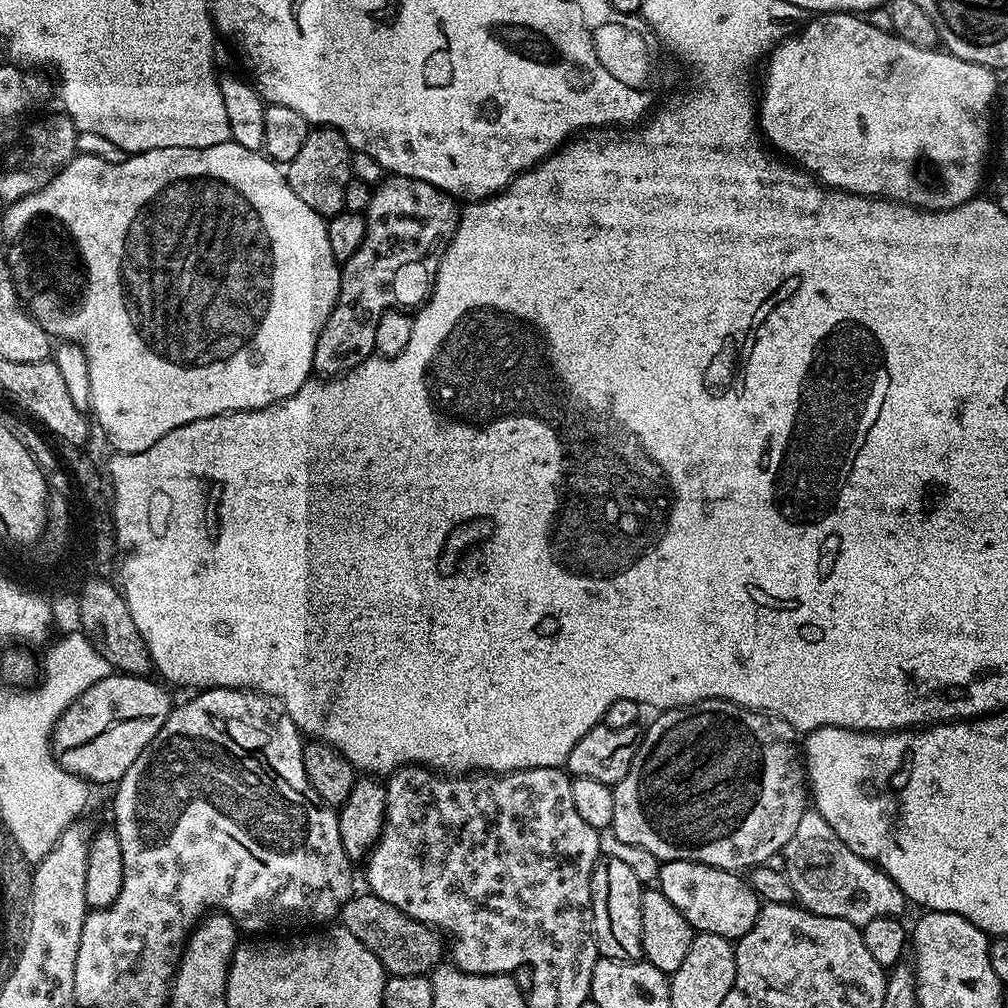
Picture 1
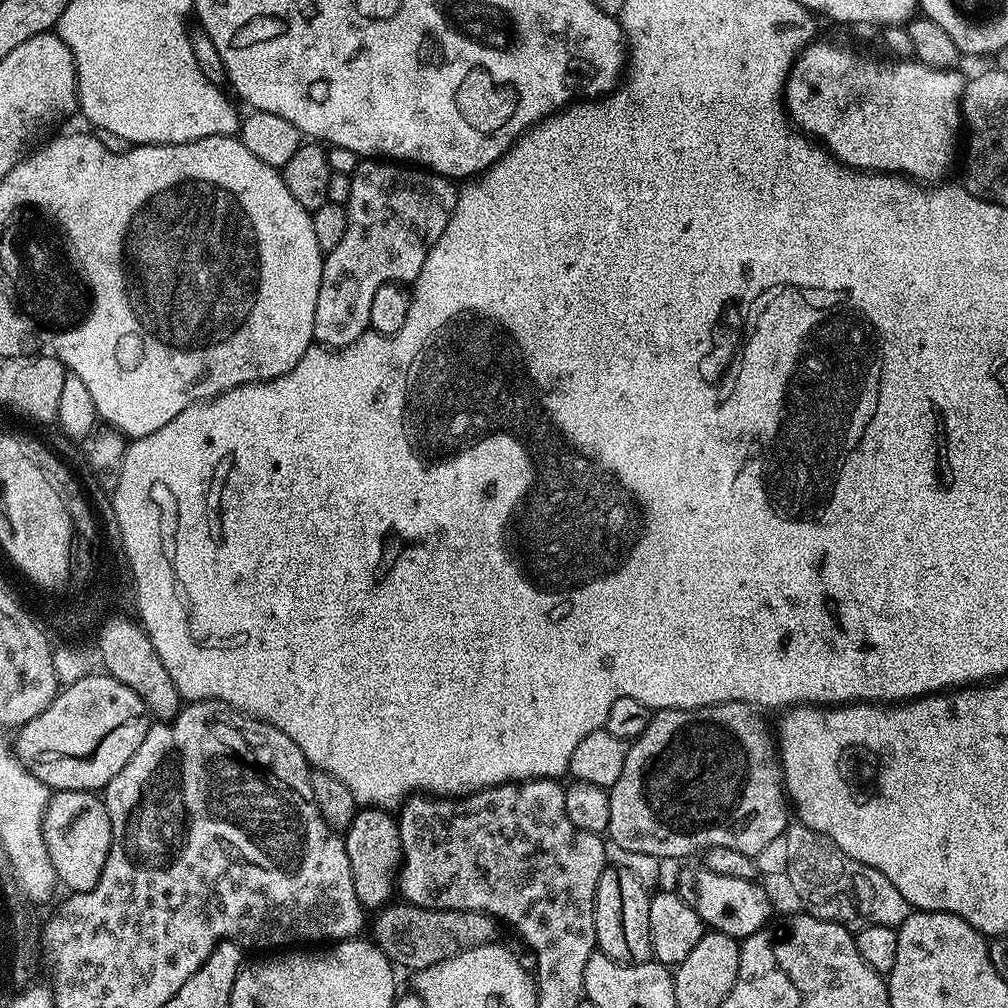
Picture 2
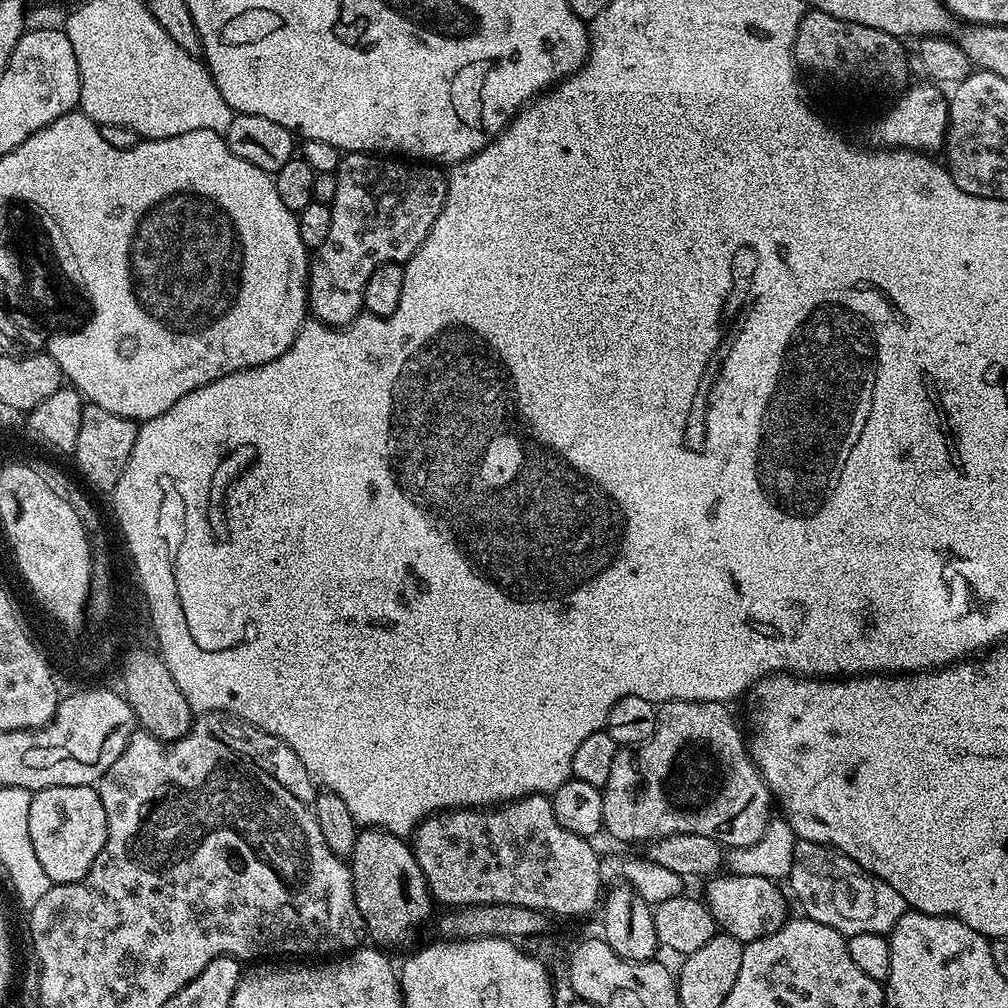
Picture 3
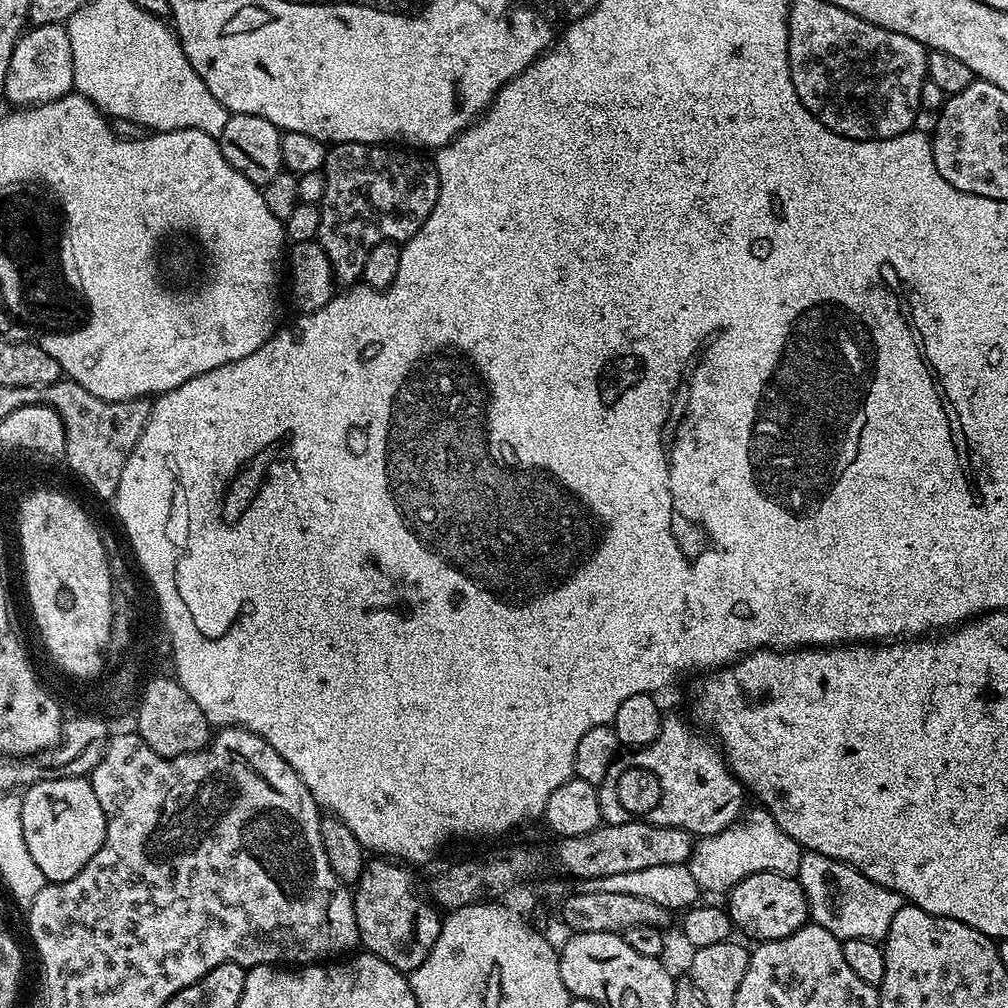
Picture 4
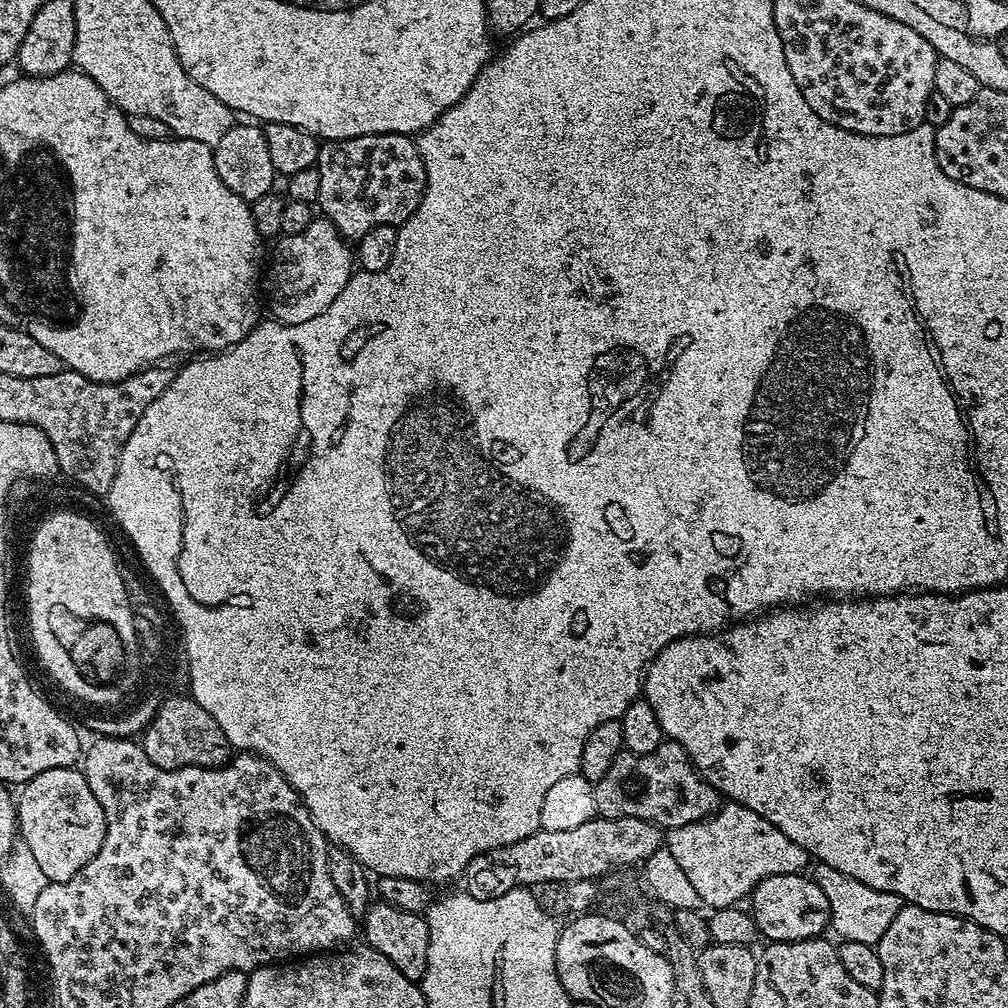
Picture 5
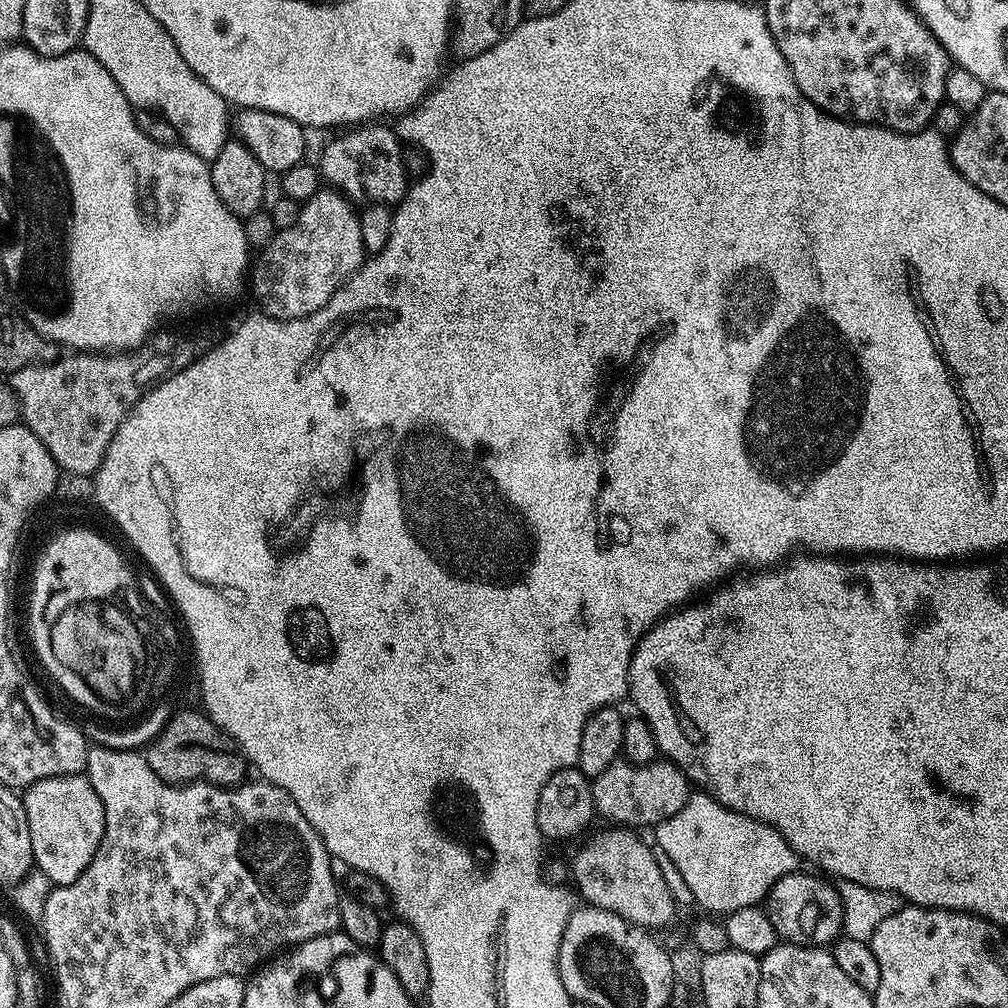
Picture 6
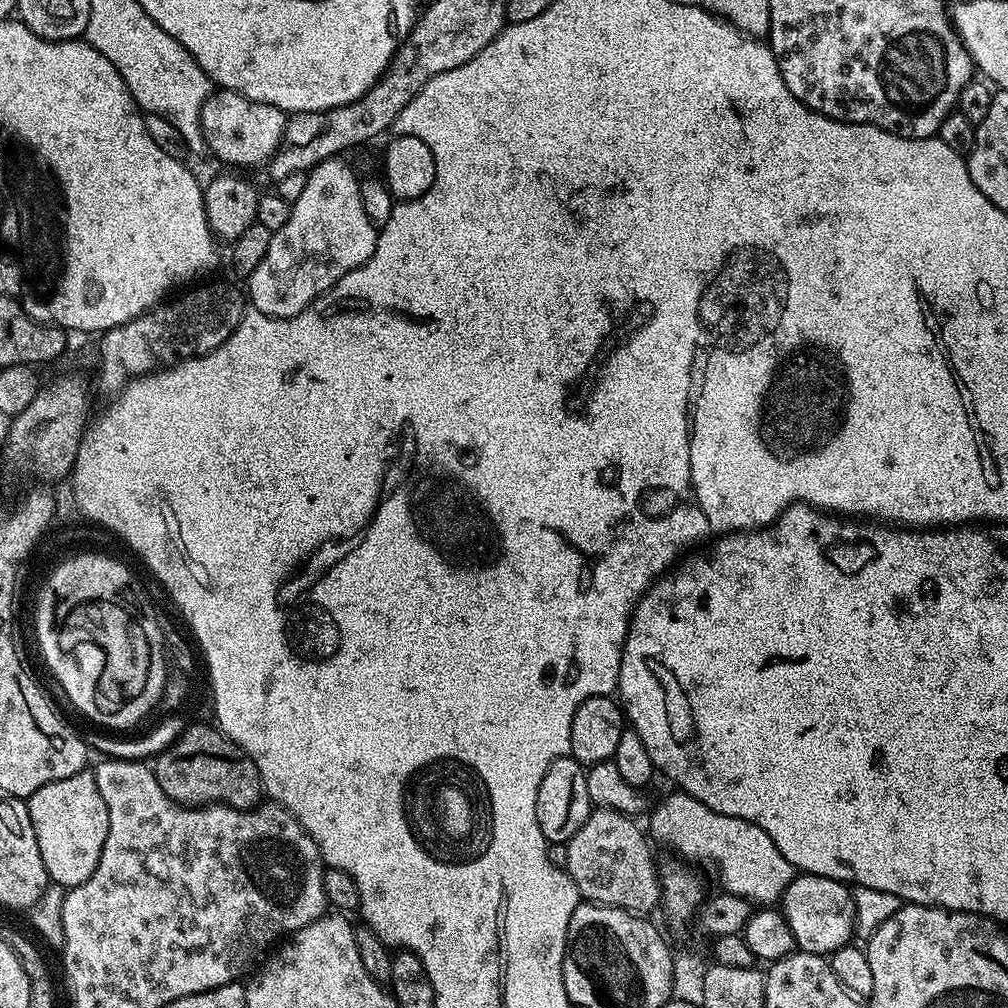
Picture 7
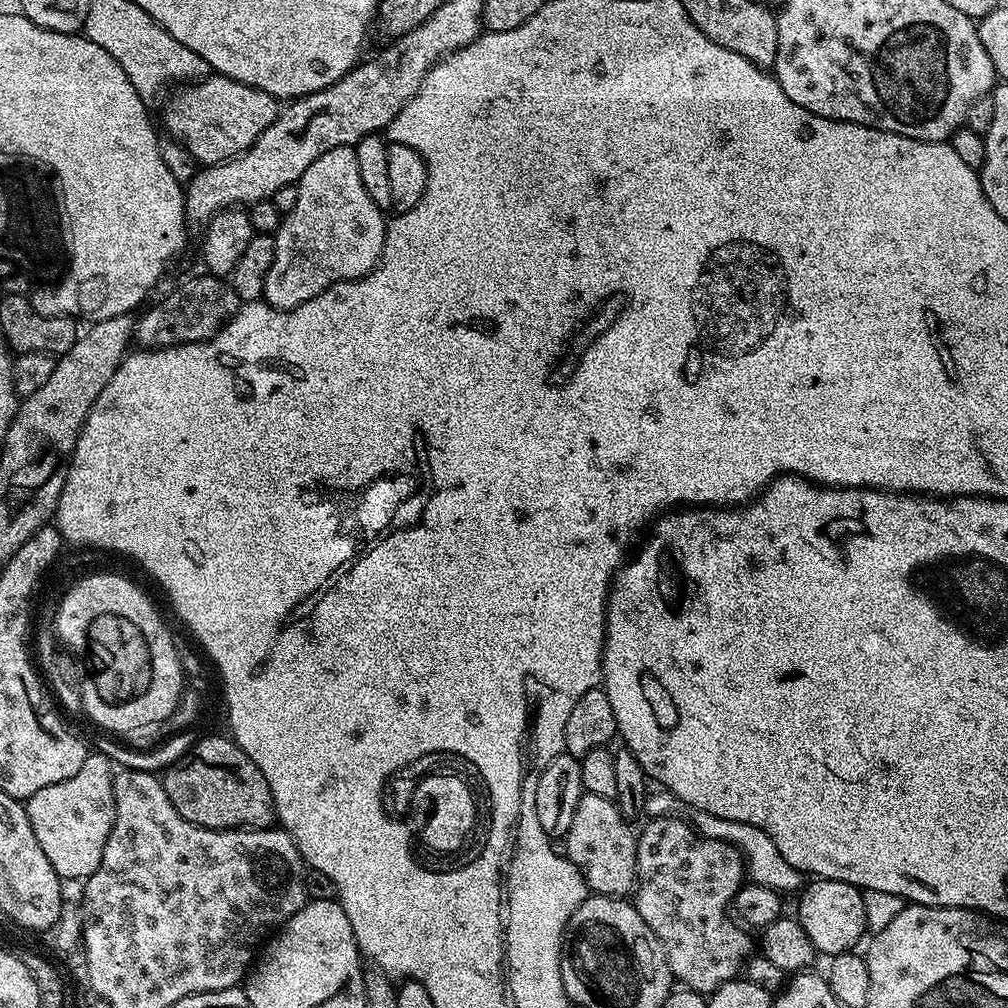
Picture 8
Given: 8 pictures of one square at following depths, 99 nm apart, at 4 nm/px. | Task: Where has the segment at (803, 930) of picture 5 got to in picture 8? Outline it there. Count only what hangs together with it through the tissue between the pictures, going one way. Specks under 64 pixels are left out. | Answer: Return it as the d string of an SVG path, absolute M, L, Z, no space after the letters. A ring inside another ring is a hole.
M816 878L811 883L799 893L800 905L795 912L802 930L806 930L806 938L810 938L817 953L824 955L825 952L828 958L853 951L857 947L856 943L866 936L864 892L850 882L841 880Z

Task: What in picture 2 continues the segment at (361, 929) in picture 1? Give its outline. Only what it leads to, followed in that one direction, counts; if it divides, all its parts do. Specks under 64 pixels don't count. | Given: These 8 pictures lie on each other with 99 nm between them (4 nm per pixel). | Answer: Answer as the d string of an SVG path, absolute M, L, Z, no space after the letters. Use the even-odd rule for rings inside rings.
M389 902L370 920L370 939L386 954L397 969L409 968L412 974L434 966L446 958L454 958L471 948L491 944L497 939L497 921L484 912L453 908L423 908L407 902Z

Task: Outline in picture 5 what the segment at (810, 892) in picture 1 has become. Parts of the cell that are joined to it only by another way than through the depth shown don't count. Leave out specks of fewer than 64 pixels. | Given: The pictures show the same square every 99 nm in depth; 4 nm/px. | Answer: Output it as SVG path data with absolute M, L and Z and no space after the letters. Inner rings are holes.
M817 863L815 867L814 878L818 886L822 886L822 894L826 894L826 902L829 903L831 931L836 931L841 941L866 942L874 946L898 915L902 907L900 896L886 890L874 890L874 886L866 886L866 882L858 882L858 878L850 878L850 874L842 874L842 870L834 870L834 866Z

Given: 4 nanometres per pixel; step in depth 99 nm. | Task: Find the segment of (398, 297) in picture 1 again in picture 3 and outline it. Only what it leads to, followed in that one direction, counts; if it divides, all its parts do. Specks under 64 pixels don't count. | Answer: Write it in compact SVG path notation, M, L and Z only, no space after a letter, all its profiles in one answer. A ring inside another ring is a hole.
M370 152L343 153L335 174L338 190L334 190L330 205L330 231L308 265L308 306L320 323L342 328L361 315L370 274L383 264L404 264L422 246L426 234L430 234L430 226L434 226L434 218L442 214L448 181L445 173L431 163L409 162Z

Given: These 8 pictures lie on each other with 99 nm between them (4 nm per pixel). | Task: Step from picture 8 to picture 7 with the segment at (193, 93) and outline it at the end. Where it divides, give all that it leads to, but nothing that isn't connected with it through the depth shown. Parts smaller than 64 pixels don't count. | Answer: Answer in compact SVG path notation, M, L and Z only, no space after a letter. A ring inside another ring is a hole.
M213 91L202 110L202 130L207 149L212 150L224 166L235 166L240 170L267 165L283 144L287 128L288 116L278 106L248 100L237 92Z

